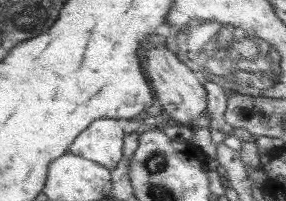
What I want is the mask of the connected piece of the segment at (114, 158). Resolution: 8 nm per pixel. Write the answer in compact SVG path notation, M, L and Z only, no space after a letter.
M96 119L76 138L69 151L112 171L124 157L125 135L117 119Z

